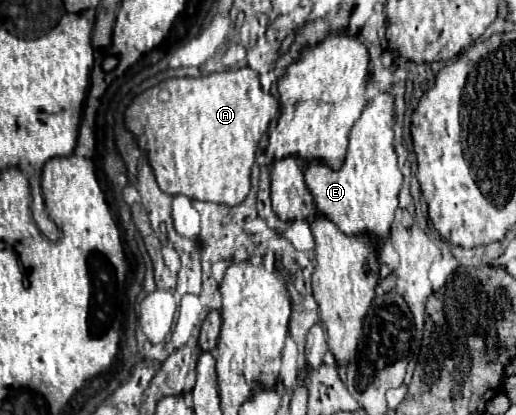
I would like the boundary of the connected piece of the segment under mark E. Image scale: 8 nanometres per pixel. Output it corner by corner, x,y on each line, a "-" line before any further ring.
379,93
377,97
369,99
365,111
355,121
341,169
331,169
319,159
309,161
305,169
305,183
315,199
317,211
329,217
347,235
367,231
375,235
379,243
383,243
389,233
393,213
399,205
397,197
403,185
403,175
393,147
393,125
395,97
391,93

